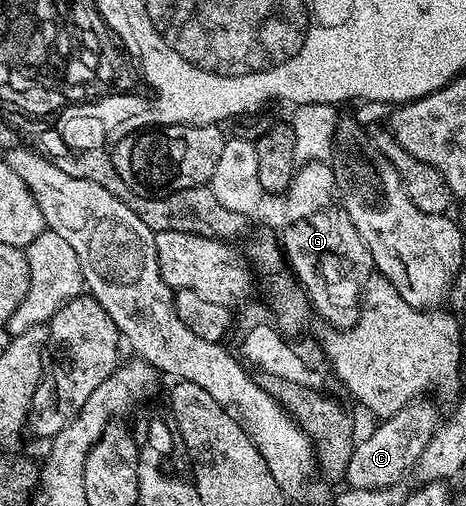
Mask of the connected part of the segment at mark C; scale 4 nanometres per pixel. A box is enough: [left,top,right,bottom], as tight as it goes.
[346,400,442,490]

